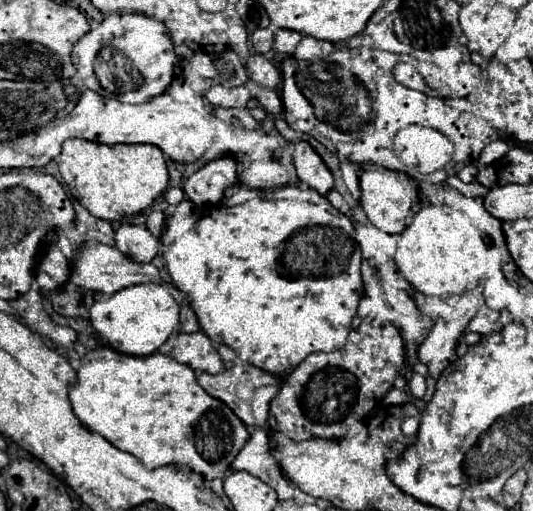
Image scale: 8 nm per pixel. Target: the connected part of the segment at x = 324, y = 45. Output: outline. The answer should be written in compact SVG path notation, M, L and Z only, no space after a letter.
M303 35L301 43L295 49L297 59L313 59L313 57L327 57L333 51L331 41L319 41L311 35Z

